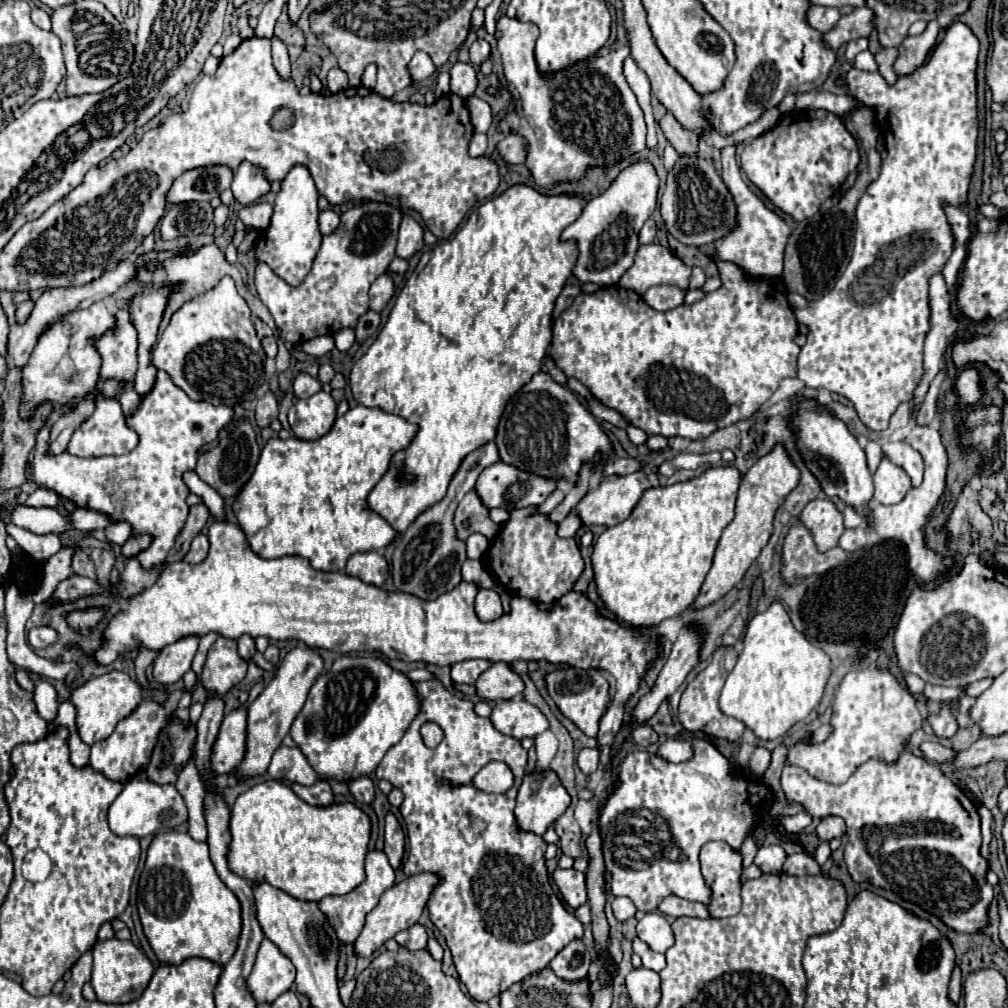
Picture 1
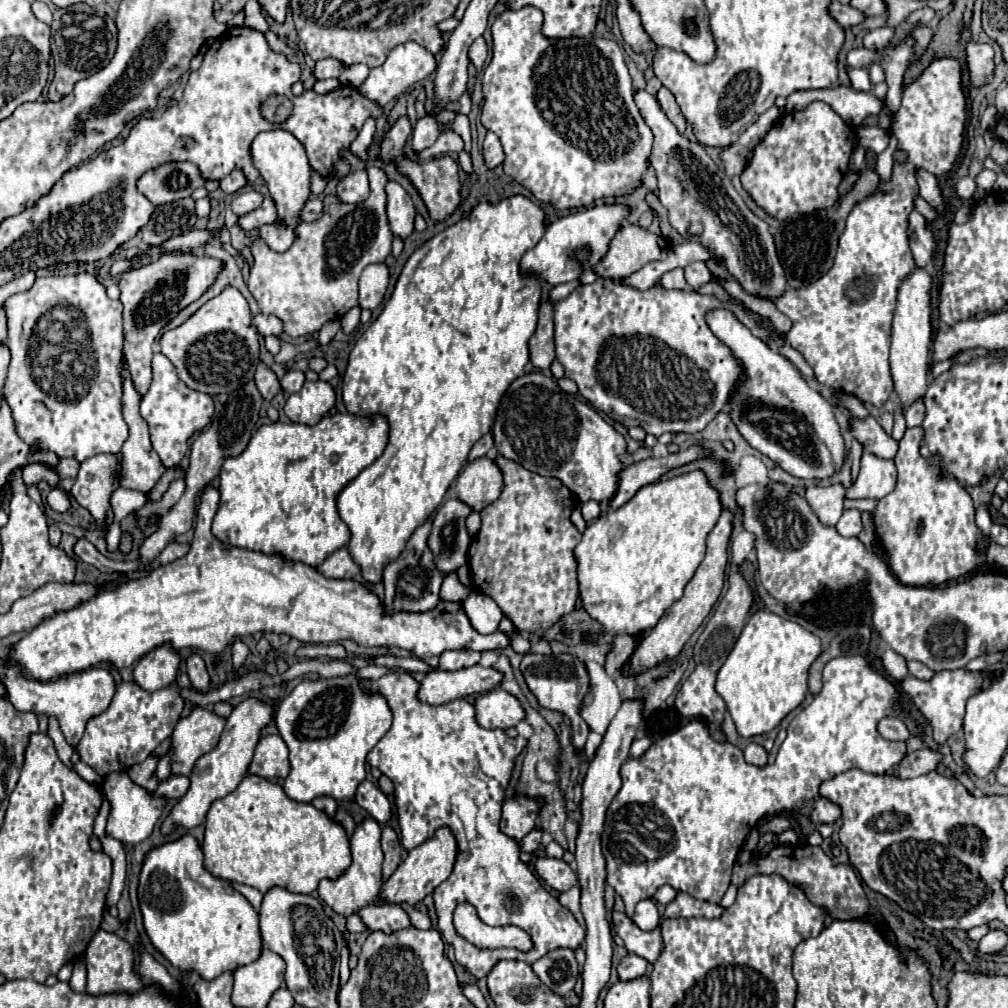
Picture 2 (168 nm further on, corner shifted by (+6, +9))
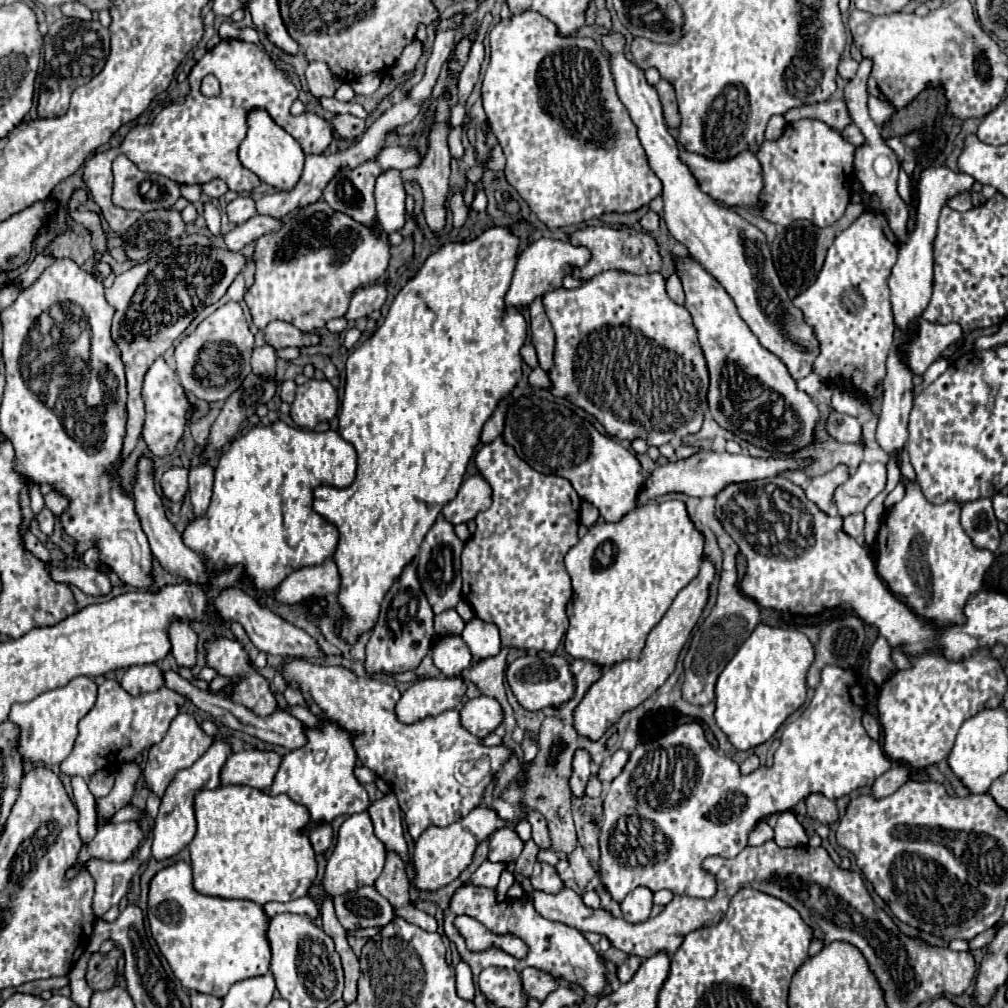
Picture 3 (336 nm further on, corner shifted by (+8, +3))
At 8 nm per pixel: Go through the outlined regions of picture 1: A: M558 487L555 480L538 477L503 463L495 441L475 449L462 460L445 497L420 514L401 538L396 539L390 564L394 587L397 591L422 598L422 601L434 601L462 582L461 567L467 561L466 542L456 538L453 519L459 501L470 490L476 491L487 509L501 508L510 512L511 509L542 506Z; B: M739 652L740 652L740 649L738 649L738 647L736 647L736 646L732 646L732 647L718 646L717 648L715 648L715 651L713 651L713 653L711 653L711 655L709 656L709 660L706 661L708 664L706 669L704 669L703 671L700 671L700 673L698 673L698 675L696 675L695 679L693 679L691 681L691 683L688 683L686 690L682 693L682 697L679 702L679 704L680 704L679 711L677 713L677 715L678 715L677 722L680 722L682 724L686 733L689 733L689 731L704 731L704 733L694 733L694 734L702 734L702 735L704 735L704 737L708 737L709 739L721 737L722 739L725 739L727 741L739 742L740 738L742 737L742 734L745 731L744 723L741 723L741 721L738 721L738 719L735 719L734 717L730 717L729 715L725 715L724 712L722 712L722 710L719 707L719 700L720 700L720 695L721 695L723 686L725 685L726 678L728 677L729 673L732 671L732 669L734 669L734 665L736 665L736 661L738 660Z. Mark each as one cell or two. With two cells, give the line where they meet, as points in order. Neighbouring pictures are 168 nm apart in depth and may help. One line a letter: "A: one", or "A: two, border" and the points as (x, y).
A: two, border (499, 460), (489, 464), (477, 476), (472, 487), (473, 489)
B: one

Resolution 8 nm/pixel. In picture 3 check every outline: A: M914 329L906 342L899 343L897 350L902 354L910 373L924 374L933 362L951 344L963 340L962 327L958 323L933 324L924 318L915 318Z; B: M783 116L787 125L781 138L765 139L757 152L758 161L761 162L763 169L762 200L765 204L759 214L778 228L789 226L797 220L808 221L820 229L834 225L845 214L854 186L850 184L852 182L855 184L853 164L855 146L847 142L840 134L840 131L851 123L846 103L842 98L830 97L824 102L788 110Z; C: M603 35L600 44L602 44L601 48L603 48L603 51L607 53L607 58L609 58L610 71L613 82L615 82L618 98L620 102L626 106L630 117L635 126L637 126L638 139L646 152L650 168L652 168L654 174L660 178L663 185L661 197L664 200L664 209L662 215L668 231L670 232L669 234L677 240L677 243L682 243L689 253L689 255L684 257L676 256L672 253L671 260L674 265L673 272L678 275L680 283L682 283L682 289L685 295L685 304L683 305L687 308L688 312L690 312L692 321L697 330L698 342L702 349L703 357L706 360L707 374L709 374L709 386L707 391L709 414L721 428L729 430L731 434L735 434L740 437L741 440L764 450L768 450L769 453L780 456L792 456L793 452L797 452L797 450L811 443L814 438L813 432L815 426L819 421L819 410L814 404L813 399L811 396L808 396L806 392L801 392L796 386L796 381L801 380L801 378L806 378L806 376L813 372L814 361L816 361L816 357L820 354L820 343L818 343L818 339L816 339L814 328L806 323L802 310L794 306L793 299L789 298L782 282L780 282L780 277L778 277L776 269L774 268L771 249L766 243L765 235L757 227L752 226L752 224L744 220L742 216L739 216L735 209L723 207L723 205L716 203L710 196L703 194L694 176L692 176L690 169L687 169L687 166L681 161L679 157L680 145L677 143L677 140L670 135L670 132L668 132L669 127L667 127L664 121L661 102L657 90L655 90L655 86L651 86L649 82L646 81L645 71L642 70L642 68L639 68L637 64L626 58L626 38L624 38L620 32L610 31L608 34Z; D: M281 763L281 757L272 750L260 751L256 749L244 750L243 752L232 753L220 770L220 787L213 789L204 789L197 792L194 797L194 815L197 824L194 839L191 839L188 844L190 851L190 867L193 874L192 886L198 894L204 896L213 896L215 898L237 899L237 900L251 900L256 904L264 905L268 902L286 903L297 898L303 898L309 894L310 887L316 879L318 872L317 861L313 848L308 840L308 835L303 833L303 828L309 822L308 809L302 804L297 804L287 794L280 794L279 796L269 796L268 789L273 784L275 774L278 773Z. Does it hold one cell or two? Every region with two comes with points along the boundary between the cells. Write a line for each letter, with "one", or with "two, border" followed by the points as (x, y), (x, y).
A: one
B: two, border (787, 124), (803, 117), (809, 117), (820, 119), (839, 131)
C: two, border (689, 255), (723, 287), (734, 302), (737, 313), (754, 336), (783, 363), (795, 381)
D: two, border (220, 785), (249, 785), (267, 791)

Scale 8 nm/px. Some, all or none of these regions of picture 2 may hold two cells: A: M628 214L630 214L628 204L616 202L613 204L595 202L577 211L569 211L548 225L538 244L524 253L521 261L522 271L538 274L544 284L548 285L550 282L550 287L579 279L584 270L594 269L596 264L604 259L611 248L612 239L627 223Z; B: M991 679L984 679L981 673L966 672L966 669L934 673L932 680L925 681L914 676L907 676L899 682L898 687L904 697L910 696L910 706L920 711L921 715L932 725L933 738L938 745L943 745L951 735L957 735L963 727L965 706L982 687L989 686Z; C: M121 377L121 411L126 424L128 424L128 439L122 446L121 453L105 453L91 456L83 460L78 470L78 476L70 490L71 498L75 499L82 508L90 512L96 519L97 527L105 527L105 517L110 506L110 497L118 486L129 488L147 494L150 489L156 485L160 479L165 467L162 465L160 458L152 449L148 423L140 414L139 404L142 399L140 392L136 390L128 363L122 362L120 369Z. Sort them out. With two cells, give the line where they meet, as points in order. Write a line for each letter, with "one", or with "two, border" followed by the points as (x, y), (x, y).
A: one
B: one
C: two, border (121, 453), (120, 469), (119, 485)

